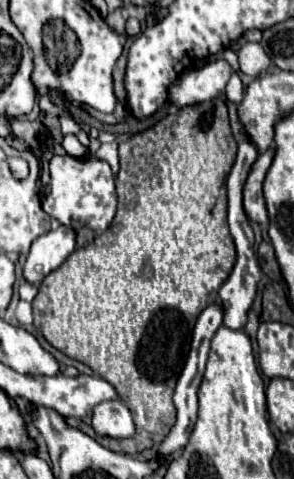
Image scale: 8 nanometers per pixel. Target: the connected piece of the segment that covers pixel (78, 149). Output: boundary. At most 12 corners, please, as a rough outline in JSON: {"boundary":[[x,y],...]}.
{"boundary":[[65,134],[63,148],[75,158],[89,154],[89,148],[75,134]]}

